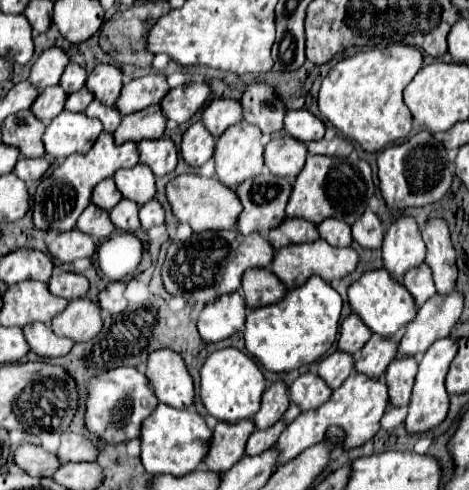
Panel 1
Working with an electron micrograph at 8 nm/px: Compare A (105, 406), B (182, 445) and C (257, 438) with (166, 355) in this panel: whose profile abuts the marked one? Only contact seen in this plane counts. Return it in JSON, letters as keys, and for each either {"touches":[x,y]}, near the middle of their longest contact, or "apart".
{"A":{"touches":[152,385]},"B":{"touches":[173,406]},"C":"apart"}

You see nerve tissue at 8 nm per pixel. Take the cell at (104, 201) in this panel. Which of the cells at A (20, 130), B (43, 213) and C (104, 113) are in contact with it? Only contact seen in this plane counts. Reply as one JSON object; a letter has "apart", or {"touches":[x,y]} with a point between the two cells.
{"A":"apart","B":{"touches":[97,184]},"C":"apart"}

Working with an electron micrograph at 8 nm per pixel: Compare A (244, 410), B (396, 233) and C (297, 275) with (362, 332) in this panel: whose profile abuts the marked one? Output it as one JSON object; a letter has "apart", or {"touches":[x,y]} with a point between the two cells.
{"A":"apart","B":"apart","C":"apart"}

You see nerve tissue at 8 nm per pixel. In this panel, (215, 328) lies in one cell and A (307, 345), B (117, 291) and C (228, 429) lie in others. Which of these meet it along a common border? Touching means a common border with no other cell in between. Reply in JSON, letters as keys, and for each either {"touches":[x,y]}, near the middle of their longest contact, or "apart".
{"A":{"touches":[245,319]},"B":"apart","C":"apart"}

